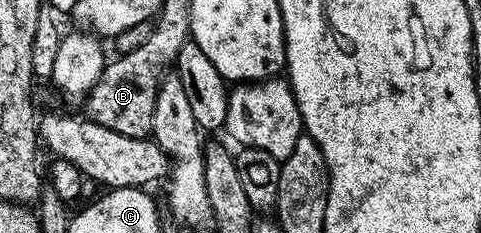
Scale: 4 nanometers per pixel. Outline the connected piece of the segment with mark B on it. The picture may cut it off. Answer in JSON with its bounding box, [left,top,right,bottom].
[84,39,175,138]

